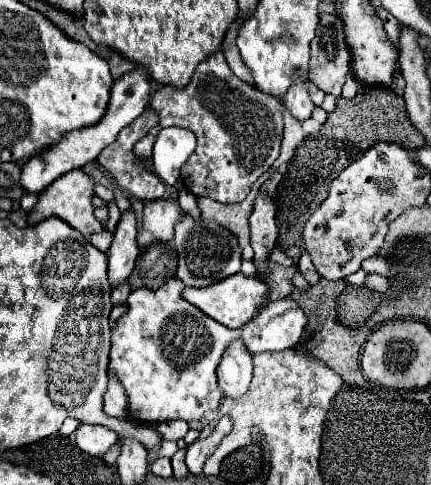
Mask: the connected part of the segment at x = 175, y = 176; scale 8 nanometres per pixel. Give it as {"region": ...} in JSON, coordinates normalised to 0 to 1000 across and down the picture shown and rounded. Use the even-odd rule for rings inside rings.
{"region":[[[381,264],[367,276],[367,289],[357,297],[357,346],[371,371],[381,371],[390,384],[413,379],[418,371],[418,346],[455,305],[455,285],[445,272],[418,268],[418,264]]]}

